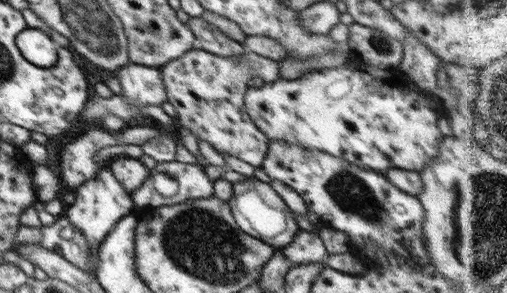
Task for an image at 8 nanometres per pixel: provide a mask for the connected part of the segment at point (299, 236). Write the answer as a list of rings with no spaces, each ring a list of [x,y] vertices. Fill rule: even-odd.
[[[316,229],[312,232],[298,231],[292,243],[281,250],[291,267],[318,263],[328,254]]]

